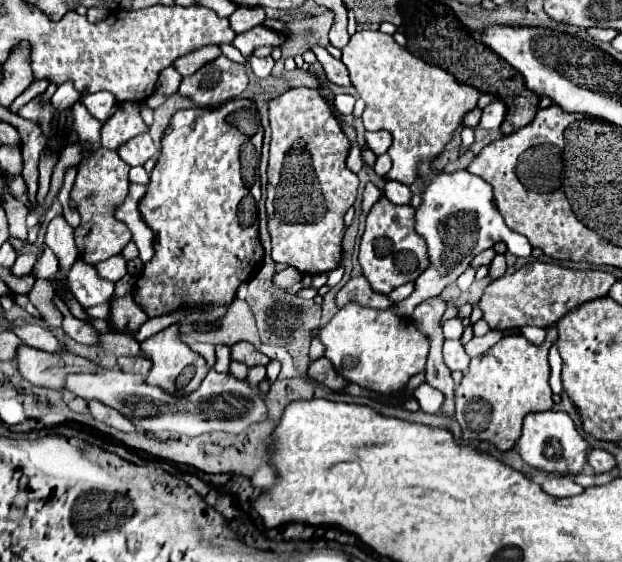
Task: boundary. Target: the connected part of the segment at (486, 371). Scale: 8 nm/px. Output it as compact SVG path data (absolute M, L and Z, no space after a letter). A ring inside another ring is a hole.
M551 325L545 331L547 337L541 345L527 341L523 335L505 335L483 355L471 359L469 369L455 387L455 411L463 429L463 439L491 441L499 451L507 451L515 447L527 413L553 407L547 355L557 339L557 327Z

